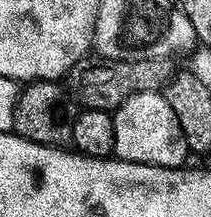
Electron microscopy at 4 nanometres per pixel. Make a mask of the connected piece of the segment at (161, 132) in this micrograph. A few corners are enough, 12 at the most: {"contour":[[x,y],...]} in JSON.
{"contour":[[136,92],[113,111],[113,157],[178,168],[184,132],[165,93]]}

